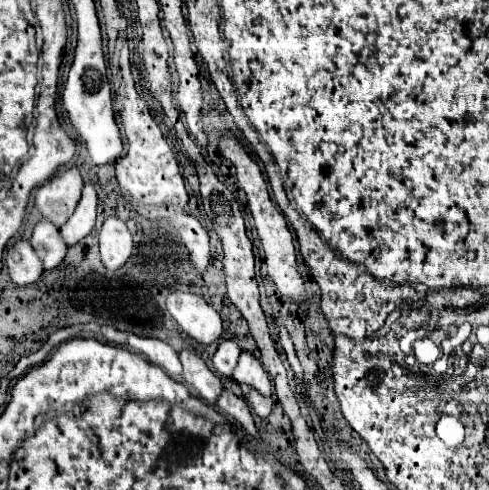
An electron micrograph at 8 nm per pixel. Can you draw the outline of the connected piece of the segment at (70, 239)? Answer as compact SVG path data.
M85 183L81 201L75 209L75 213L67 219L67 223L61 227L61 235L67 245L75 245L83 237L87 237L95 225L97 215L97 191L93 183Z

